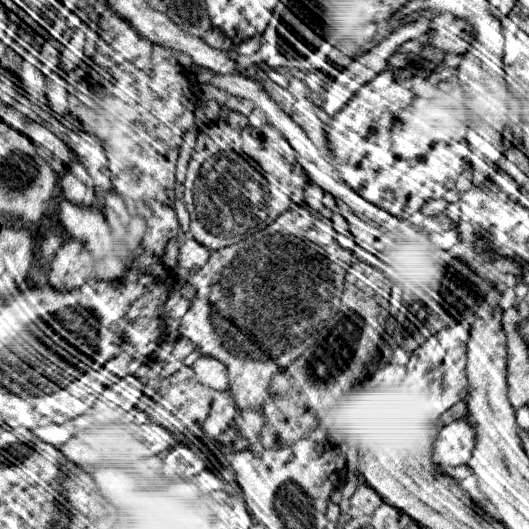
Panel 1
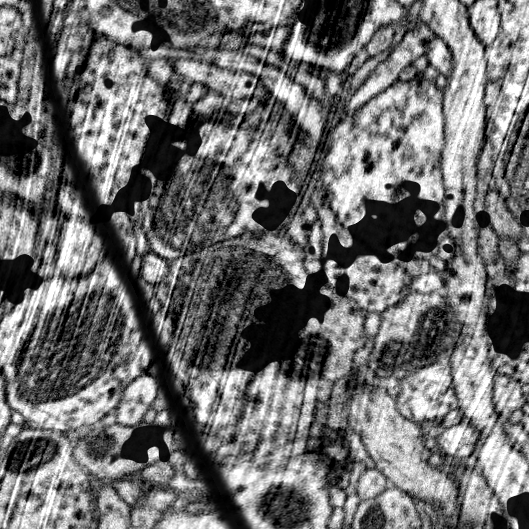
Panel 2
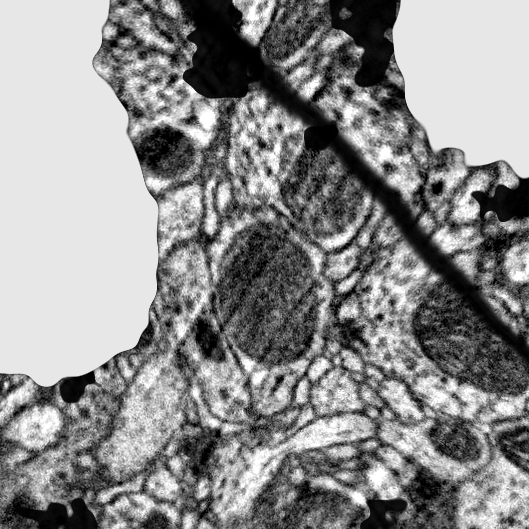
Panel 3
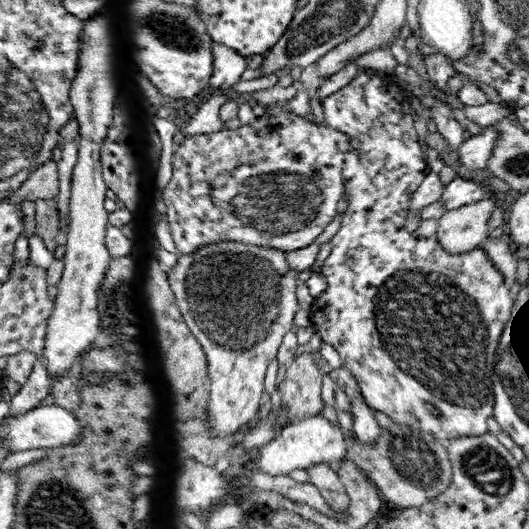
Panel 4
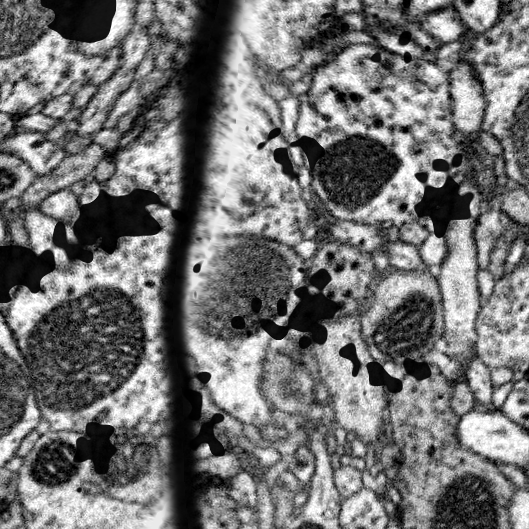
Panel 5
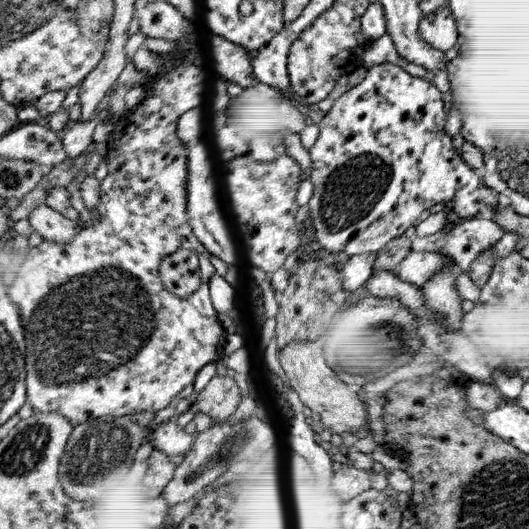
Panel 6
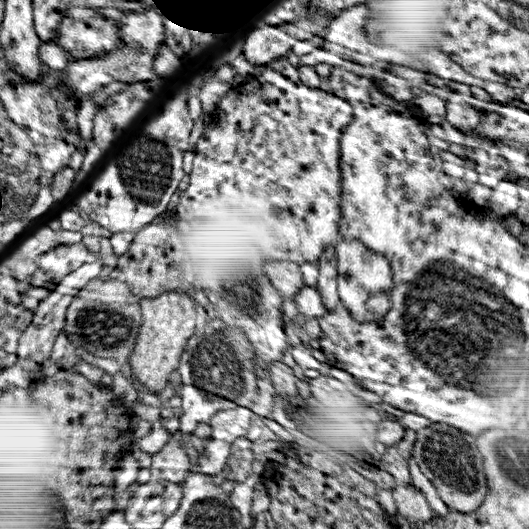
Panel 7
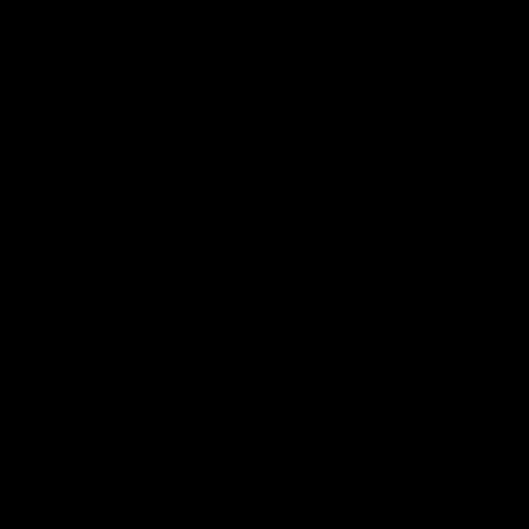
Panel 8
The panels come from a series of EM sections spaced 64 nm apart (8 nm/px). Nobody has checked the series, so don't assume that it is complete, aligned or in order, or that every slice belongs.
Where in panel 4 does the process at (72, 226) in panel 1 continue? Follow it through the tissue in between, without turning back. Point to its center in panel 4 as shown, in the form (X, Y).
(455, 194)

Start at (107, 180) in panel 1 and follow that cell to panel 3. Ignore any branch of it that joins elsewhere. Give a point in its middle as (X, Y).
(439, 183)

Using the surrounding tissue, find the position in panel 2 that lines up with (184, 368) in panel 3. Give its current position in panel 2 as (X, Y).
(341, 383)

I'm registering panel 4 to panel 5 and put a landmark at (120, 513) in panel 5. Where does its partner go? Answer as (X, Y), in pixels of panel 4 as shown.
(426, 519)

